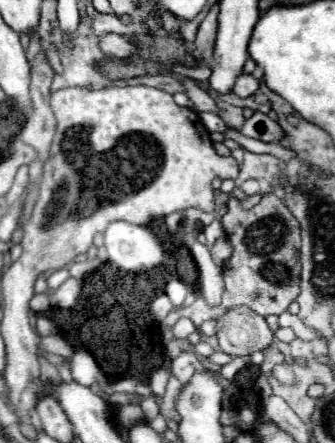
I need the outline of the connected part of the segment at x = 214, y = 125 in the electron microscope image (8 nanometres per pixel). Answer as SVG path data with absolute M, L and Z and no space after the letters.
M204 112L200 113L199 117L204 127L206 127L206 130L210 133L212 132L224 133L224 131L226 131L227 129L227 125L216 114Z

